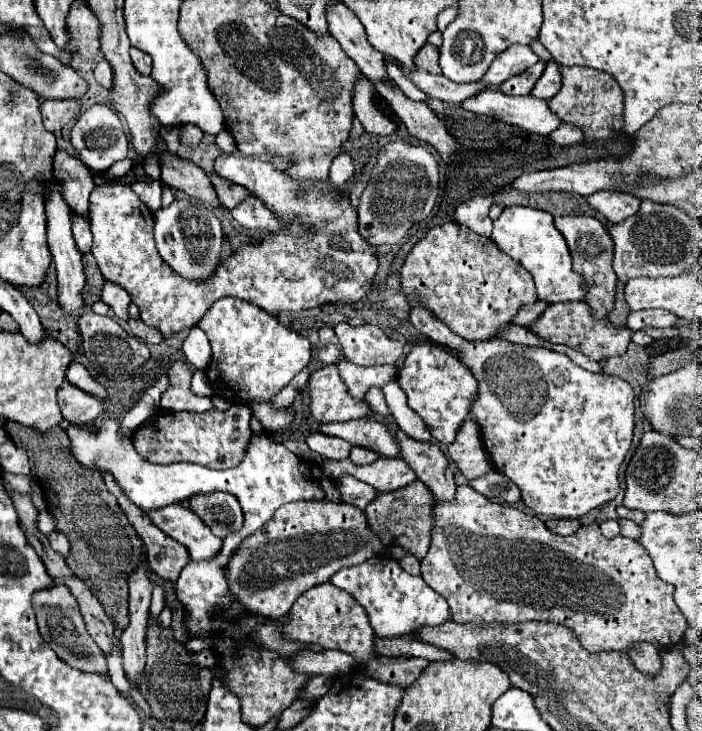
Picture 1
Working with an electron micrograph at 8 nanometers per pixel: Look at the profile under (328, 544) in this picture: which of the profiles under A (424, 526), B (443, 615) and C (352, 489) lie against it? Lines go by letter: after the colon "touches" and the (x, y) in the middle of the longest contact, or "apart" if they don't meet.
A: touches (372, 530)
B: touches (356, 564)
C: touches (352, 505)

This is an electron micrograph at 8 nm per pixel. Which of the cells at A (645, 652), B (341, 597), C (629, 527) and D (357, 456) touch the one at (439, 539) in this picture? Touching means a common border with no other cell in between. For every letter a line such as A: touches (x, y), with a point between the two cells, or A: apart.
A: touches (644, 641)
B: apart
C: touches (628, 537)
D: apart

